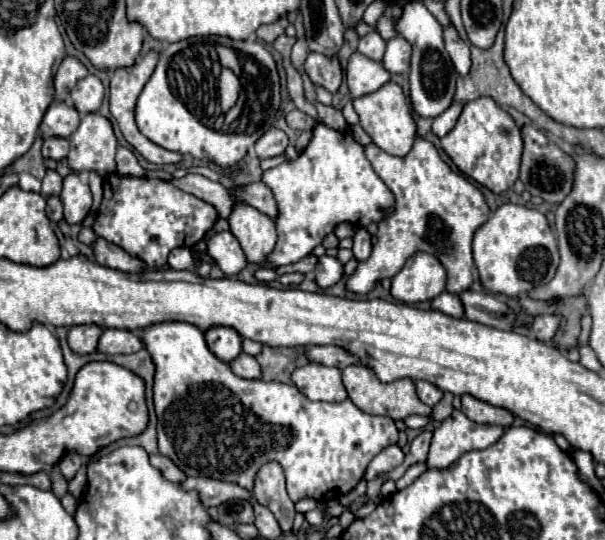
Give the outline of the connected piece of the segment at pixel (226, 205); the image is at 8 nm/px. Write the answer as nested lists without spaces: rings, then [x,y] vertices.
[[[188,173],[188,175],[184,175],[182,178],[172,178],[172,183],[174,183],[176,187],[180,187],[182,191],[192,193],[192,195],[204,199],[206,203],[214,205],[222,219],[226,219],[226,217],[230,215],[234,203],[238,203],[238,201],[226,191],[224,185],[214,183],[214,181],[210,181],[210,179],[202,177],[202,175],[196,175],[196,173]]]

